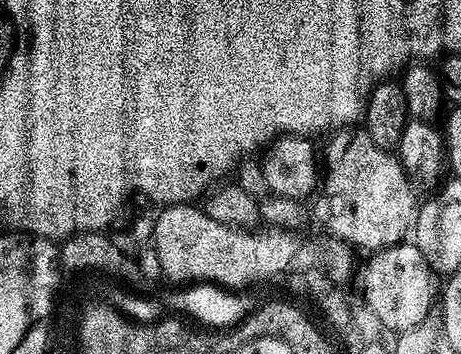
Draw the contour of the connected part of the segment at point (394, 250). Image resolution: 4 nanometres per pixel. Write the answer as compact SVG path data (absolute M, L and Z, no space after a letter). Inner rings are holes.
M408 241L397 243L395 247L386 247L369 254L365 259L368 260L364 263L364 271L359 272L358 279L364 282L368 302L372 304L372 310L380 315L380 327L385 332L409 331L433 314L438 287L432 284L432 268L415 245Z

